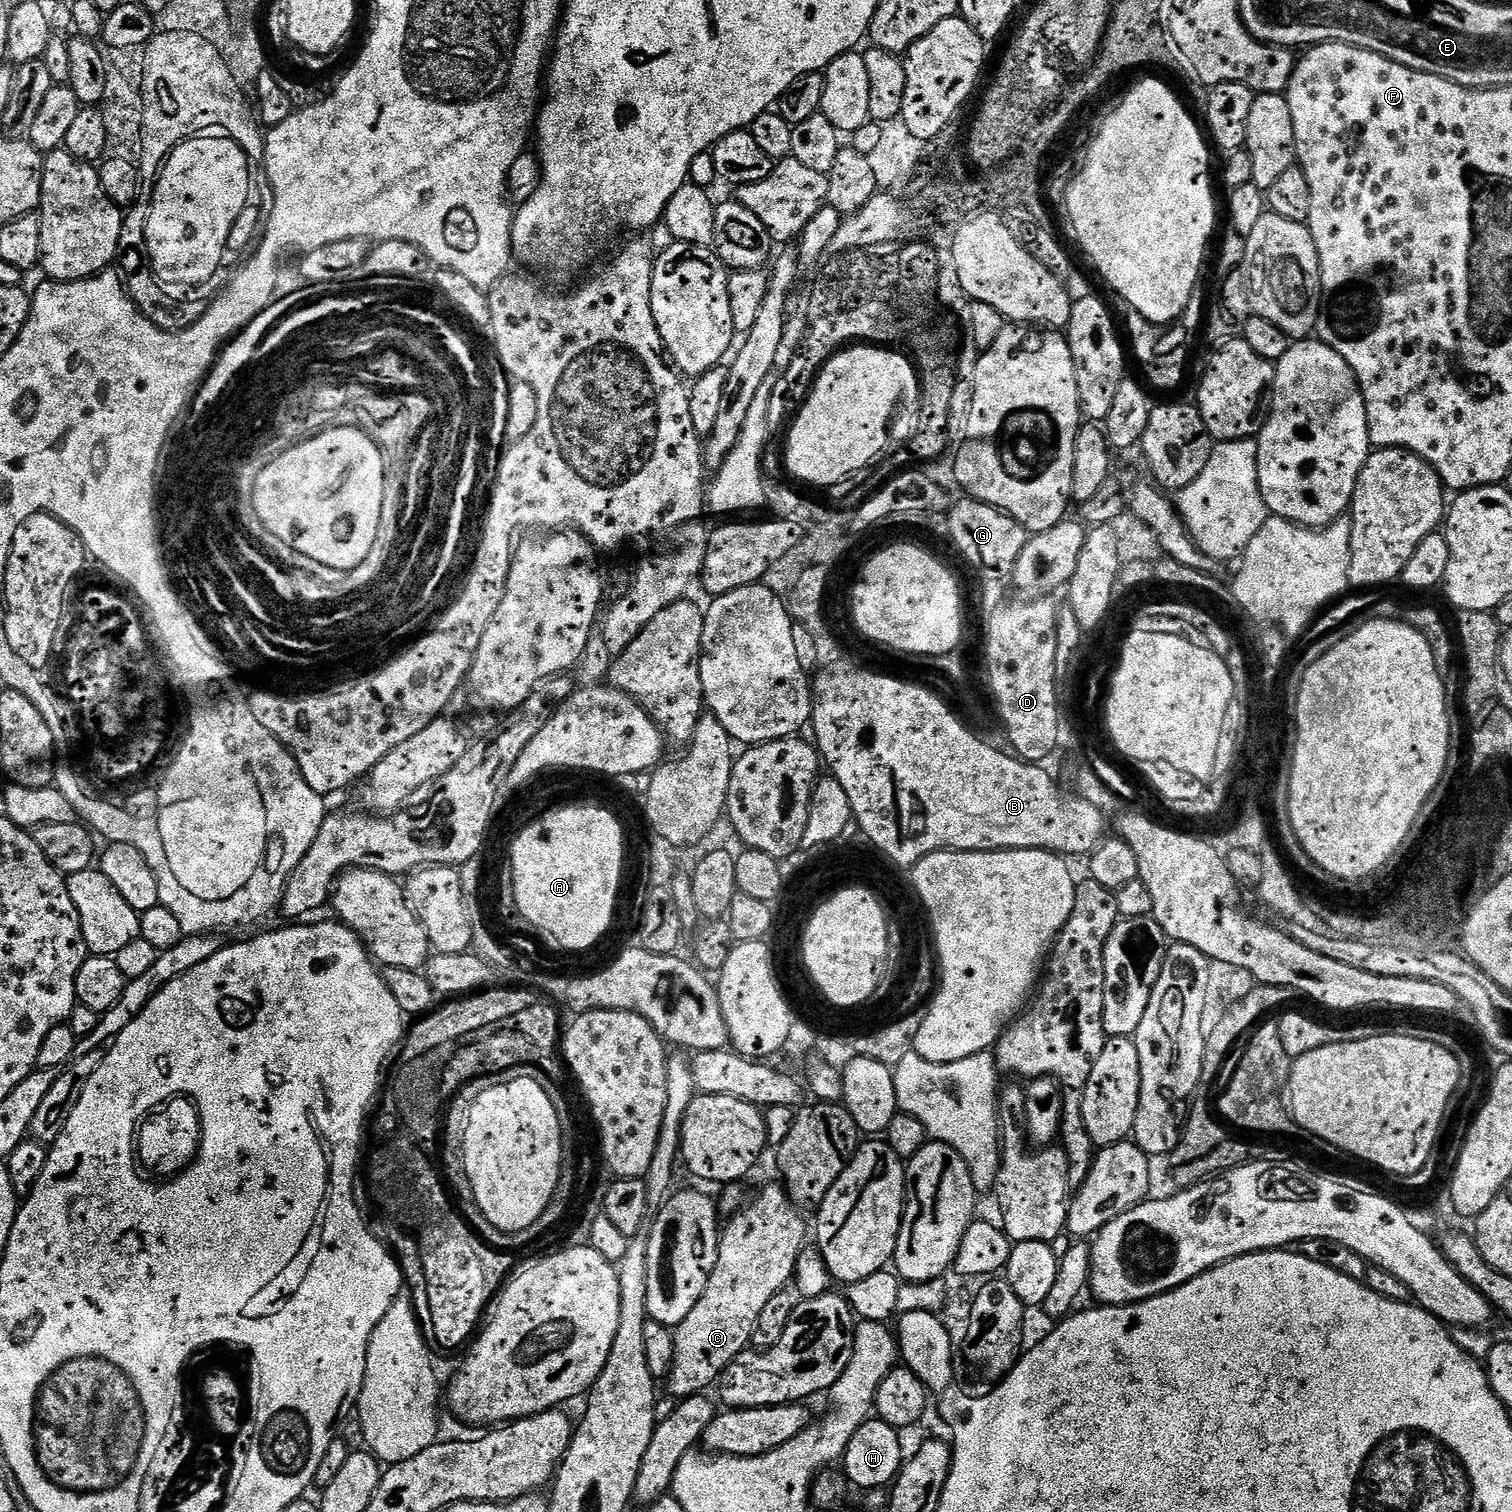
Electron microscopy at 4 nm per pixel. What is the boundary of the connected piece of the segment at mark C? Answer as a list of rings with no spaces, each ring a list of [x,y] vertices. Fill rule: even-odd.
[[[779,1183],[768,1184],[760,1193],[756,1196],[756,1201],[753,1204],[748,1204],[736,1217],[733,1218],[729,1224],[723,1225],[720,1234],[720,1245],[718,1246],[718,1258],[714,1262],[714,1270],[710,1274],[710,1278],[706,1282],[706,1290],[702,1290],[702,1298],[698,1298],[698,1302],[694,1306],[694,1310],[690,1310],[690,1314],[686,1314],[686,1318],[682,1318],[682,1322],[677,1324],[672,1337],[674,1338],[674,1362],[672,1368],[668,1371],[666,1377],[666,1385],[668,1384],[667,1391],[671,1395],[677,1398],[683,1398],[685,1396],[698,1396],[707,1393],[708,1387],[715,1385],[719,1381],[720,1375],[732,1365],[734,1358],[738,1358],[738,1354],[742,1354],[751,1345],[752,1336],[756,1333],[756,1327],[758,1326],[758,1317],[762,1314],[763,1307],[766,1306],[766,1302],[770,1302],[770,1298],[774,1294],[778,1294],[784,1288],[789,1287],[790,1281],[793,1279],[796,1270],[796,1263],[798,1262],[799,1254],[806,1247],[806,1241],[804,1241],[804,1235],[809,1235],[810,1228],[804,1225],[801,1209],[797,1208],[788,1198],[788,1193],[784,1191],[783,1187]]]

